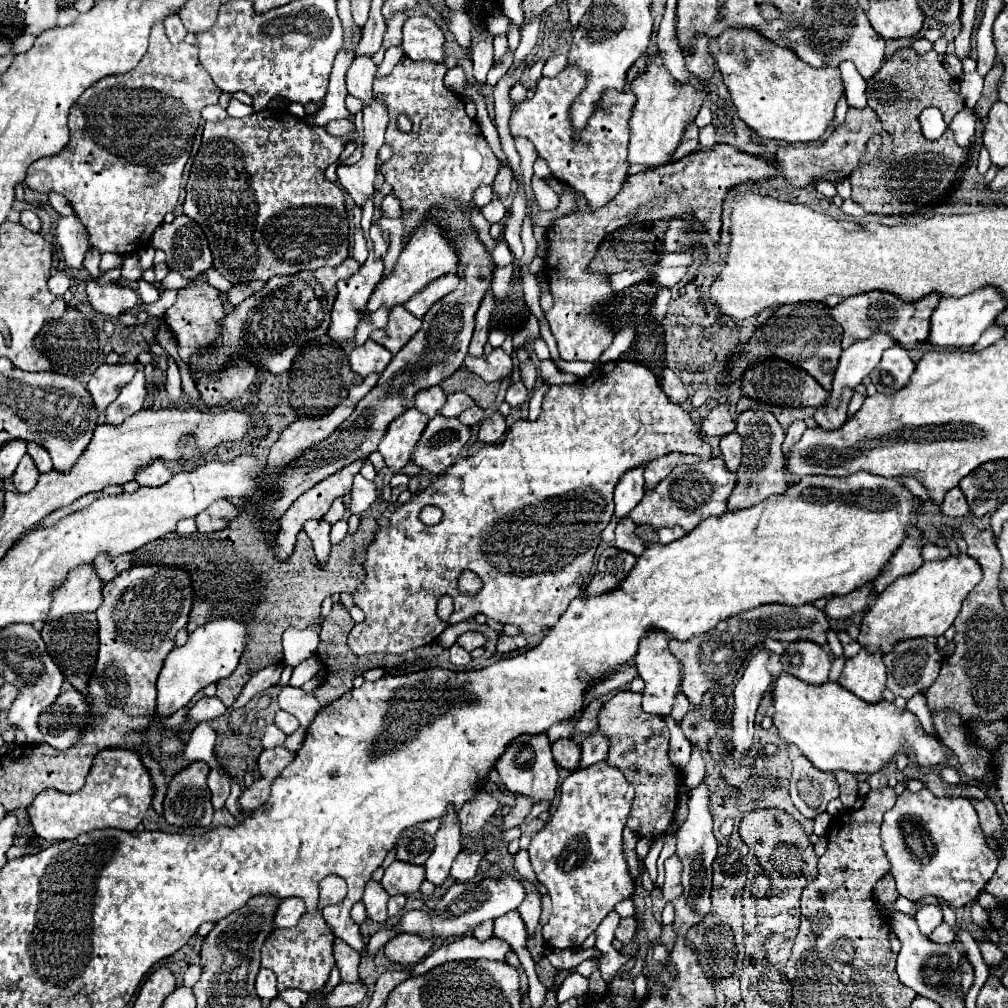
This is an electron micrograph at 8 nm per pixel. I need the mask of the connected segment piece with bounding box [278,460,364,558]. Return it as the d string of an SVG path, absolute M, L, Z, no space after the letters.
M356 460L356 464L348 464L348 468L342 468L340 472L328 476L328 480L322 480L308 492L304 492L298 500L292 502L292 506L284 512L280 518L280 534L278 534L278 558L288 558L292 554L296 534L302 530L302 524L312 518L322 518L330 504L350 494L354 474L360 472L364 460Z

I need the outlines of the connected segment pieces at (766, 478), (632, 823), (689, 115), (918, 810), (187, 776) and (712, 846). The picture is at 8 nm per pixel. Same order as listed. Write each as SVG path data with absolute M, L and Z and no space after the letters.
M742 410L736 418L736 432L744 440L744 468L736 472L736 488L728 500L728 510L740 510L750 508L752 504L758 504L760 500L780 494L788 488L788 482L784 478L784 454L782 454L782 442L784 442L784 430L778 424L778 420L768 410Z
M618 690L598 712L598 730L610 740L606 762L620 768L636 790L632 812L626 826L644 840L656 840L668 832L676 810L680 788L680 770L668 758L668 728L660 716L652 716L640 708L642 694Z
M654 58L648 62L646 74L638 76L630 84L630 92L636 96L636 102L632 106L630 114L630 146L628 146L628 164L630 166L646 166L646 170L666 166L672 162L672 154L682 142L684 128L690 120L696 118L704 94L696 92L692 86L682 84L674 86L674 78L668 74L660 58Z
M906 788L898 796L894 808L884 814L880 838L890 860L890 874L896 880L898 894L908 900L934 896L956 908L966 906L976 900L998 866L998 854L988 846L974 806L964 798L936 798L930 790L920 790L914 794Z
M192 762L172 778L164 798L164 818L168 824L184 828L206 828L210 824L208 772L210 768L206 762Z
M702 782L696 790L690 792L690 802L688 802L688 818L684 822L684 826L676 832L678 838L678 858L684 866L682 870L682 886L684 886L684 898L688 902L688 906L692 906L694 910L700 912L700 916L704 918L710 912L710 890L712 890L712 862L718 854L718 842L712 834L712 816L708 810L708 786Z

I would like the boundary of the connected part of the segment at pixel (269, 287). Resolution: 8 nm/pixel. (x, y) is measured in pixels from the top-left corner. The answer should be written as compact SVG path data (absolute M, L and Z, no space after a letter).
M348 256L344 264L336 268L318 268L312 272L298 272L292 276L272 276L266 286L248 296L242 304L234 306L218 324L218 336L198 354L192 354L188 372L196 380L198 376L218 376L226 372L234 358L248 360L262 374L278 376L292 366L292 360L304 344L326 336L330 326L330 312L336 300L336 282L344 276L352 276L360 264Z

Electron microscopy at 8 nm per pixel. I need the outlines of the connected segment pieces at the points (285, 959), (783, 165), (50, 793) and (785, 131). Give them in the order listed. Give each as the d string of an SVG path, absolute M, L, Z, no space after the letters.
M320 912L304 914L296 928L292 930L274 930L262 946L262 968L274 970L278 978L278 990L298 988L304 992L320 990L330 976L330 970L336 966L334 960L334 936L328 930Z
M850 108L846 114L846 122L836 126L834 132L818 146L780 146L776 152L776 166L784 180L796 188L802 188L806 184L818 182L818 180L830 180L830 182L840 182L842 178L850 176L852 170L858 166L860 156L864 152L866 142L870 136L882 132L882 124L872 108Z
M104 748L96 754L86 784L80 792L66 794L60 790L44 790L34 798L30 820L36 836L54 844L58 840L76 838L96 828L120 828L132 832L152 806L154 784L140 754L122 748Z
M726 28L710 40L710 54L728 86L738 116L764 138L784 142L812 142L822 136L834 118L834 108L842 96L838 68L812 68L796 52L766 38L756 28Z

